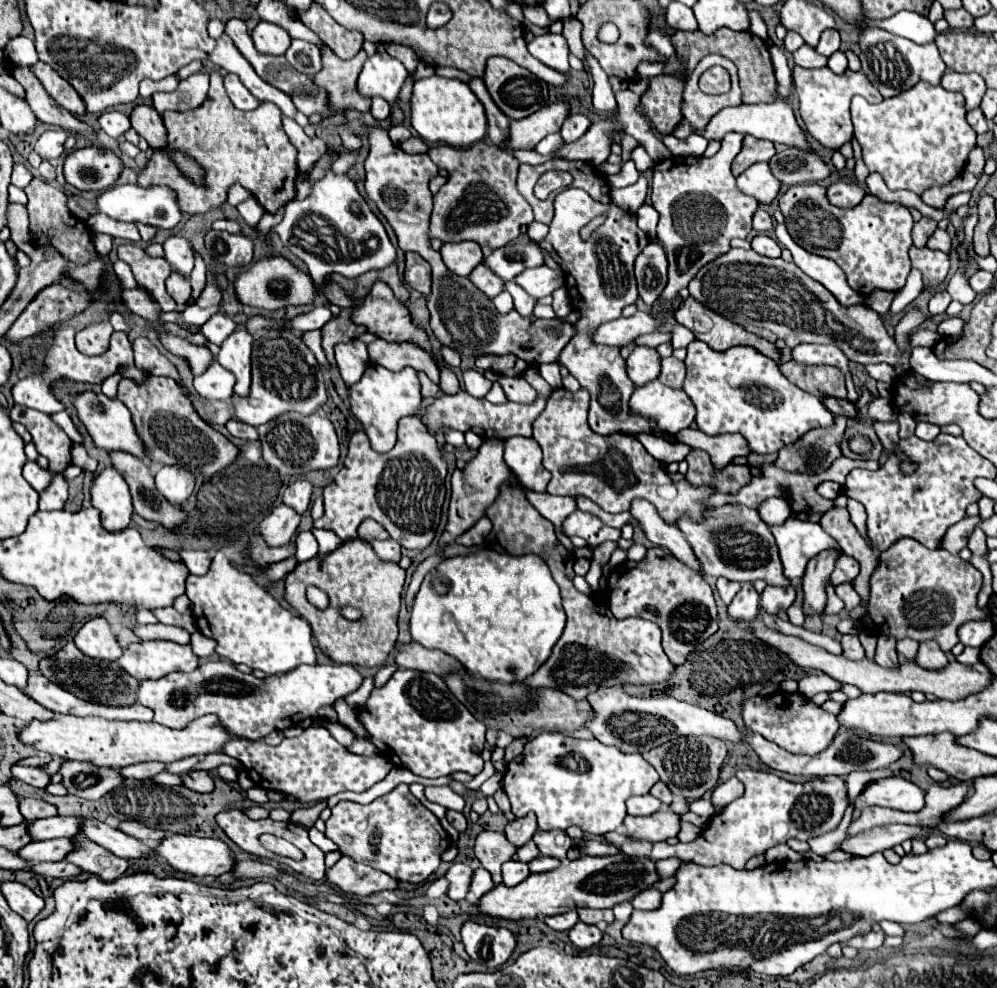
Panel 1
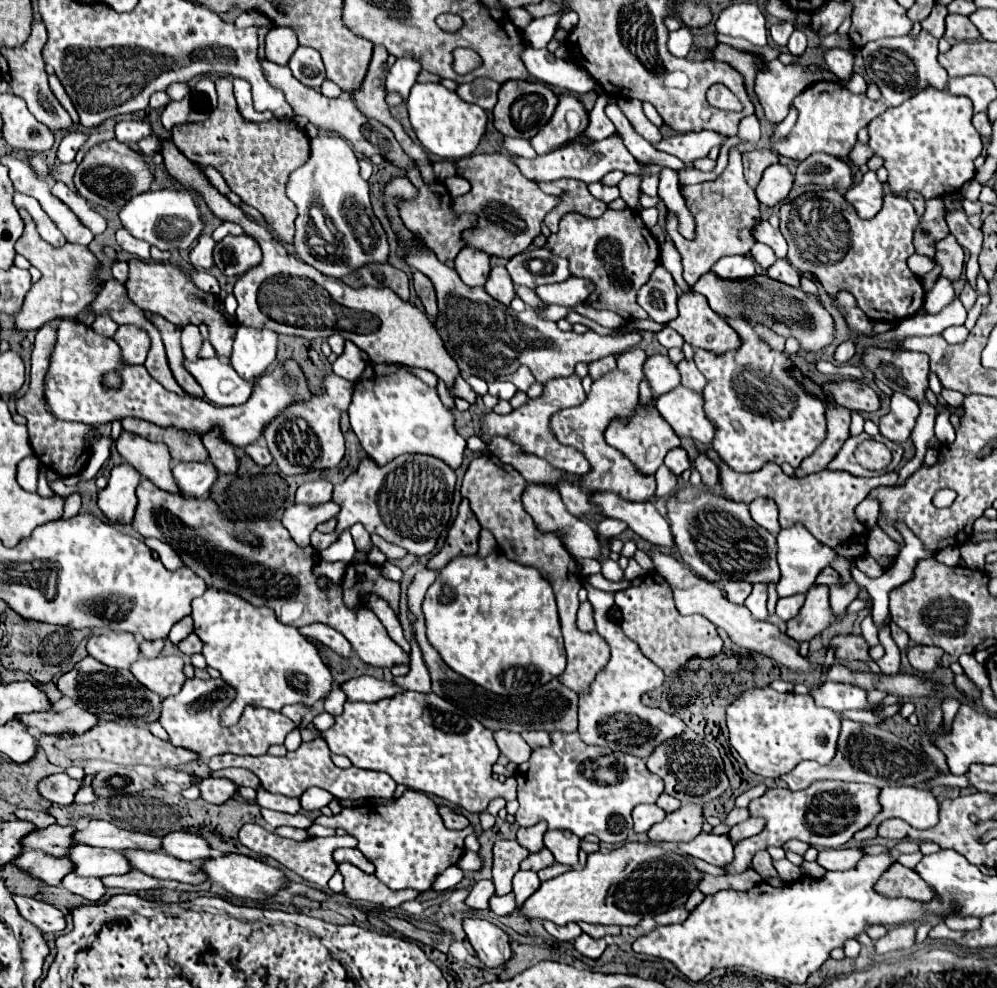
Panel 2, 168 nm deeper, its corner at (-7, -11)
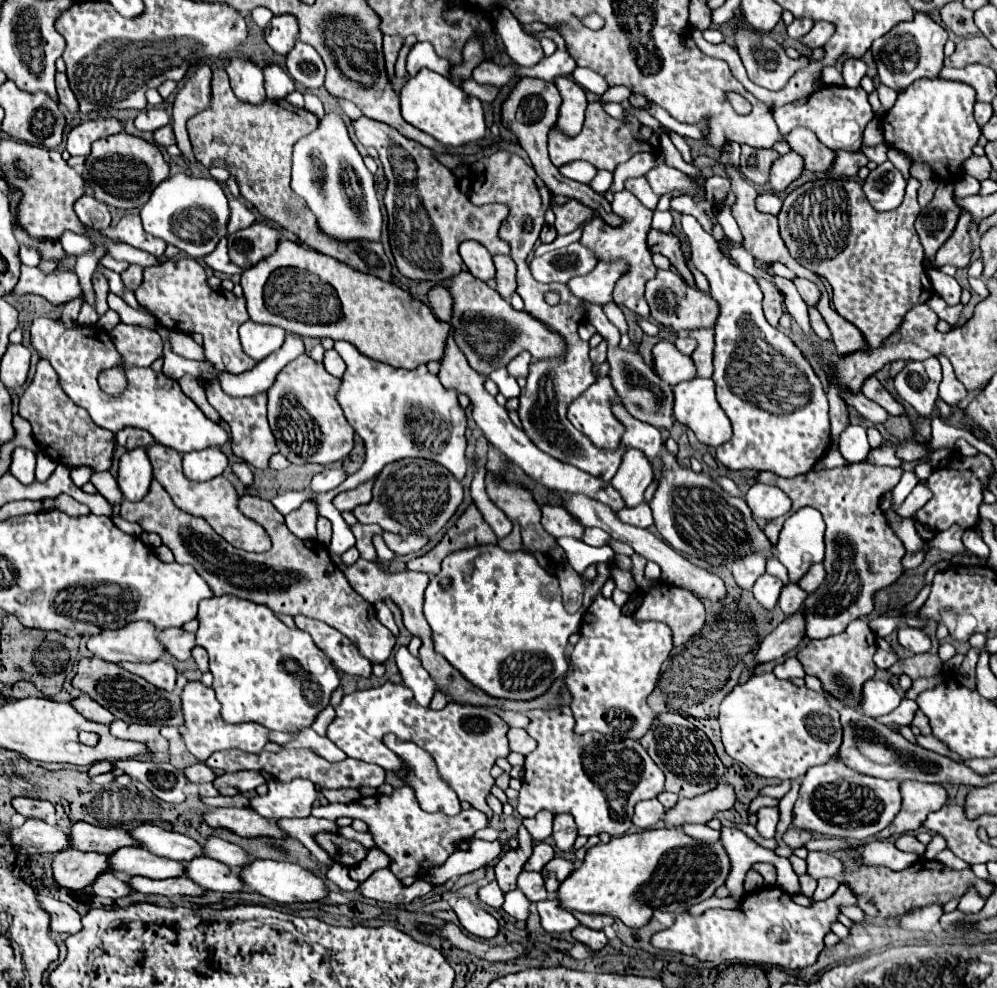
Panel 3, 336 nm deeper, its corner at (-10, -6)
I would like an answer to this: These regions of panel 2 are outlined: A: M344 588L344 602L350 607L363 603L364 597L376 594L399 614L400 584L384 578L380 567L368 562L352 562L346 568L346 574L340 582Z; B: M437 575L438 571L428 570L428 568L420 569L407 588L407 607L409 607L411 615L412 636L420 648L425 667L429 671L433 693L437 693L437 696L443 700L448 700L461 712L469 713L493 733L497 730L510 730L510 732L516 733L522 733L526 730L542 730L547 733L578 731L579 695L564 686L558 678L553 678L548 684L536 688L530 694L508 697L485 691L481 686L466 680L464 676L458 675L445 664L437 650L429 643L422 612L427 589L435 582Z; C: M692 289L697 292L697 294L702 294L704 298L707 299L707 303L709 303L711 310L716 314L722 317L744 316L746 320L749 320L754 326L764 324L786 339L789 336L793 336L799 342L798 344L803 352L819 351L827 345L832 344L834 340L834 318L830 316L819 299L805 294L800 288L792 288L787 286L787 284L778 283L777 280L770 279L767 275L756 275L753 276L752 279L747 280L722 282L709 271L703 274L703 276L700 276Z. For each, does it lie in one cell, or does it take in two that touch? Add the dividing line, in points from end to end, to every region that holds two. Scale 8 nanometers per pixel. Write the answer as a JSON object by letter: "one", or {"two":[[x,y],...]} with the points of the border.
{"A":"one","B":"one","C":"one"}

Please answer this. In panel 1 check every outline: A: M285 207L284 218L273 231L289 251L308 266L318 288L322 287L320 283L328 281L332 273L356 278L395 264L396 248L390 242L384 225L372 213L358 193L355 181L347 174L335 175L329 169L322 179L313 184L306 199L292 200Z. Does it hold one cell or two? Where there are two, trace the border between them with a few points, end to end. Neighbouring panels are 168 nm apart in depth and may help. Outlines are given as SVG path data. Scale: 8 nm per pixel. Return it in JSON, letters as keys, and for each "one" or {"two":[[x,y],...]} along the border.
{"A":"one"}

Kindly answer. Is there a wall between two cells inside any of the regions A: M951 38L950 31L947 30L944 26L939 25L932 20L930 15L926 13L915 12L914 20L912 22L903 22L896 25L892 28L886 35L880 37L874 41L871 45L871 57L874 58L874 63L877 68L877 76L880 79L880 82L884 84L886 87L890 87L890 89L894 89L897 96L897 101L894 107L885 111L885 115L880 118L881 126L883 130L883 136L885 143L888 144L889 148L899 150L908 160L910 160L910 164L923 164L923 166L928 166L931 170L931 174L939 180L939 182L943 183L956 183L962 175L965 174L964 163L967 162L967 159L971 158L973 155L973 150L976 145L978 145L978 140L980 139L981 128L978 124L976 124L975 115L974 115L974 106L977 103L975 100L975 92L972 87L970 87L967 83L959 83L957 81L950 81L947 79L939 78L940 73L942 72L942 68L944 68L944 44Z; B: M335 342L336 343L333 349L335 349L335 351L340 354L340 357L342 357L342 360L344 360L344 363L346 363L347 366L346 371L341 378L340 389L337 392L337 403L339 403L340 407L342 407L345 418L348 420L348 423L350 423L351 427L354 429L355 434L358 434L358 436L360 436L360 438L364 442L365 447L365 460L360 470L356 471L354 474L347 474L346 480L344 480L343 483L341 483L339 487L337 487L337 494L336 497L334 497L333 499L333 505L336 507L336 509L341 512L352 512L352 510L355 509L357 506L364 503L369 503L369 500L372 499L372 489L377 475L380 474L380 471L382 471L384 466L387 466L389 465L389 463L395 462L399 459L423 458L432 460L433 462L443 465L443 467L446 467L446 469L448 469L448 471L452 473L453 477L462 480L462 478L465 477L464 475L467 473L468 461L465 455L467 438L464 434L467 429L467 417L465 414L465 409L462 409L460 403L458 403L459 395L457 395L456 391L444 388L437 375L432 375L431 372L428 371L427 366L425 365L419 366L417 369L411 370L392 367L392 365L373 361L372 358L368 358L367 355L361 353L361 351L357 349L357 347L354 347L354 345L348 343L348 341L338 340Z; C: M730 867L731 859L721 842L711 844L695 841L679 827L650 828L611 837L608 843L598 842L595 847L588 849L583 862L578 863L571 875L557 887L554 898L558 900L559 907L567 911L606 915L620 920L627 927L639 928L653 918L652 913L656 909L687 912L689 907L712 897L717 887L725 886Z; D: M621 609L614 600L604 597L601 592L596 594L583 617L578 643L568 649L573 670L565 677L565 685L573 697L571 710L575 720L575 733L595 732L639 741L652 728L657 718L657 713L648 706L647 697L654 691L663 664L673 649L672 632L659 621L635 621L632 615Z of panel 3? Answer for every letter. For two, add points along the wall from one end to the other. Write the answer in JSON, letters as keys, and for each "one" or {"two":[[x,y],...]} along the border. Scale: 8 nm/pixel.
{"A":{"two":[[938,78],[918,78],[897,93]]},"B":{"two":[[374,480],[368,479],[355,487],[337,492]]},"C":"one","D":"one"}

